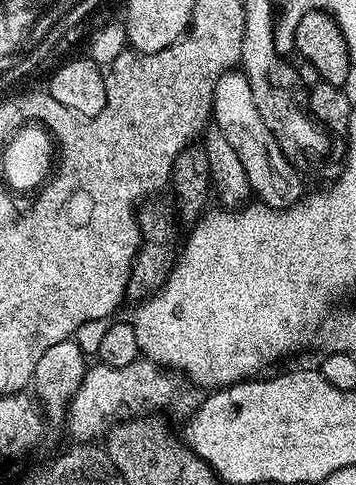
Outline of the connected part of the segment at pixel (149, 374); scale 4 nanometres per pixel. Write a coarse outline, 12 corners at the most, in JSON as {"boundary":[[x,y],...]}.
{"boundary":[[148,359],[88,366],[67,403],[77,443],[118,419],[157,411],[177,393]]}

